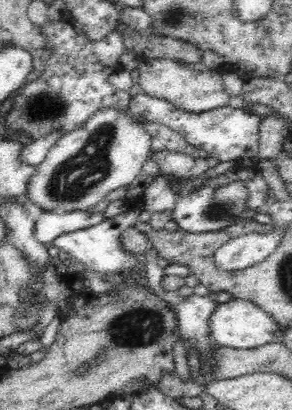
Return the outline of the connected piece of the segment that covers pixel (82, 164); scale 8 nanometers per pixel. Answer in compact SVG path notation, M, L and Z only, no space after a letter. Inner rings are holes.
M101 108L73 131L59 135L27 184L27 199L43 212L85 211L121 186L135 183L151 152L151 135L131 114Z

